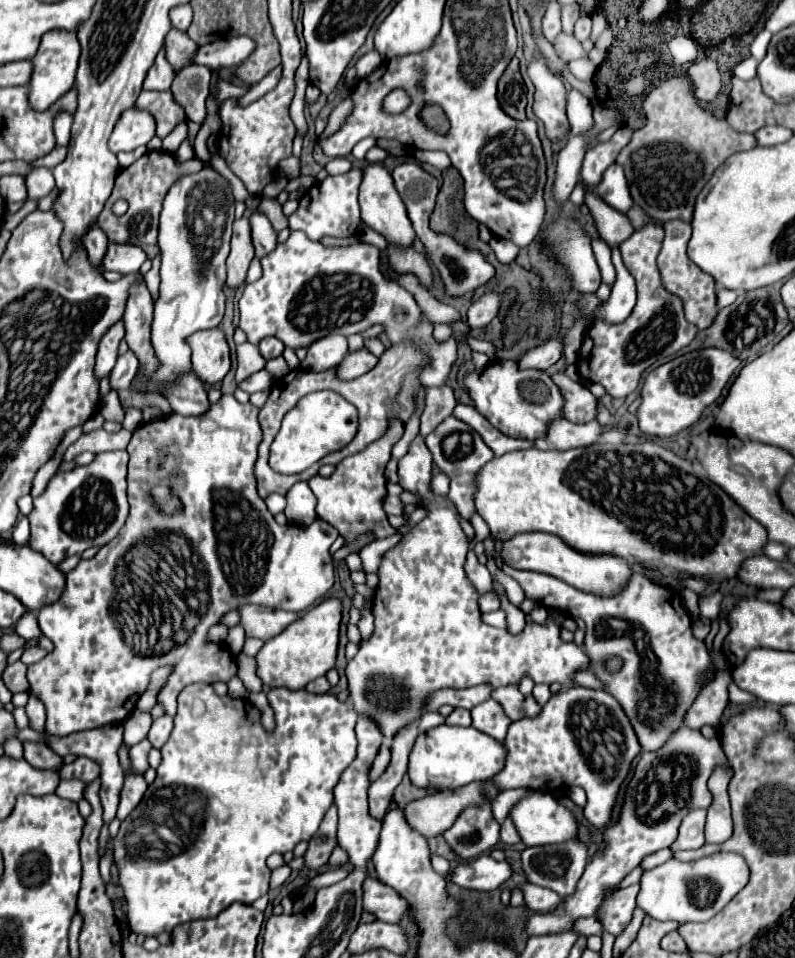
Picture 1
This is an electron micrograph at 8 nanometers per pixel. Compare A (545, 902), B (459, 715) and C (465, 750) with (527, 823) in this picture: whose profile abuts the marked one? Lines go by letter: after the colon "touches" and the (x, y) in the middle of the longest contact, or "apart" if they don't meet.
A: apart
B: apart
C: apart

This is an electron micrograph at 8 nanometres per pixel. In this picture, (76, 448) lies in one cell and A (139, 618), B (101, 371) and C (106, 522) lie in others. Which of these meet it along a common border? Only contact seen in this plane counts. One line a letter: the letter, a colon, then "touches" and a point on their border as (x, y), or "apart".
A: touches (128, 442)
B: apart
C: touches (110, 450)

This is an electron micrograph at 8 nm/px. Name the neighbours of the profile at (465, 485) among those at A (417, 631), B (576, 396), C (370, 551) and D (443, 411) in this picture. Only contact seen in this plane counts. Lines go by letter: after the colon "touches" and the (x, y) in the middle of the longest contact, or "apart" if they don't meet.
A: touches (429, 450)
B: apart
C: apart
D: touches (437, 425)

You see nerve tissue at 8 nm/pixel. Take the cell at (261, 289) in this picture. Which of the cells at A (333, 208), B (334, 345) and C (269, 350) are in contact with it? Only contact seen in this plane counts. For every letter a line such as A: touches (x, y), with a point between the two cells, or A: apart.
A: touches (305, 234)
B: touches (326, 336)
C: touches (273, 336)

